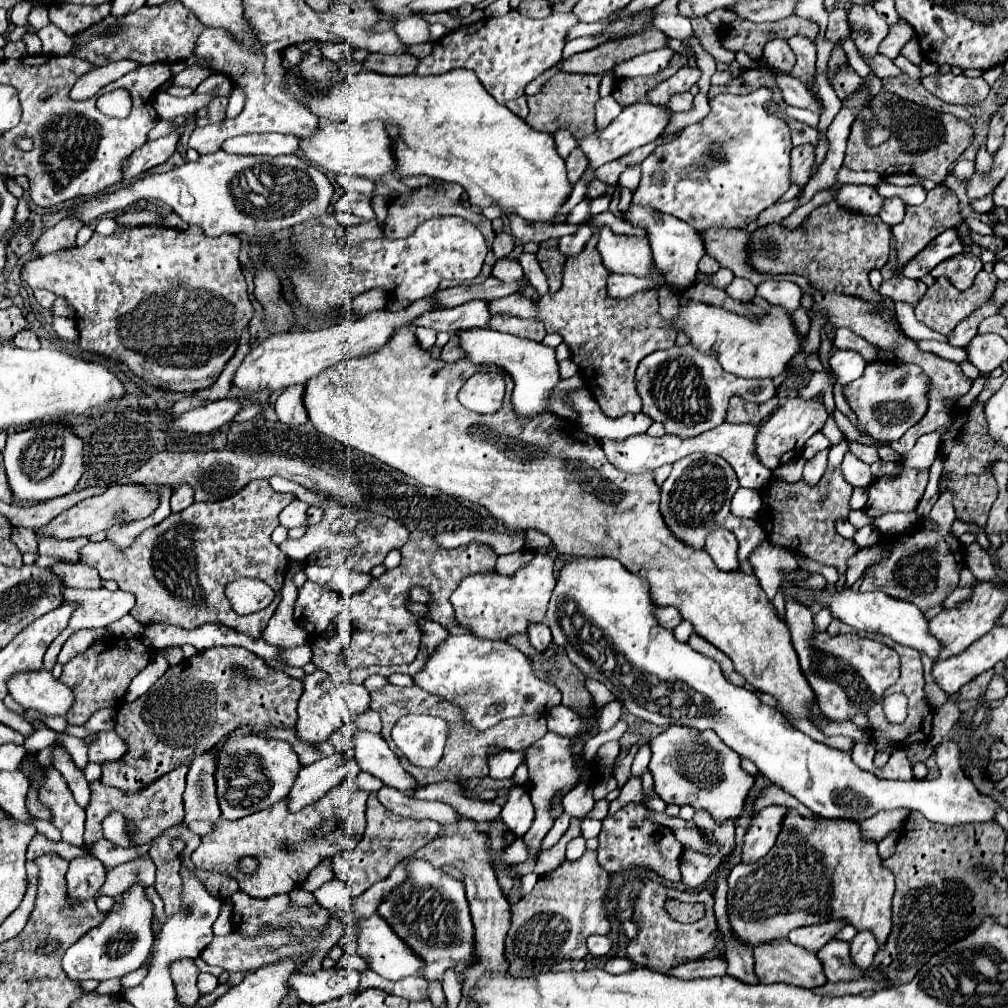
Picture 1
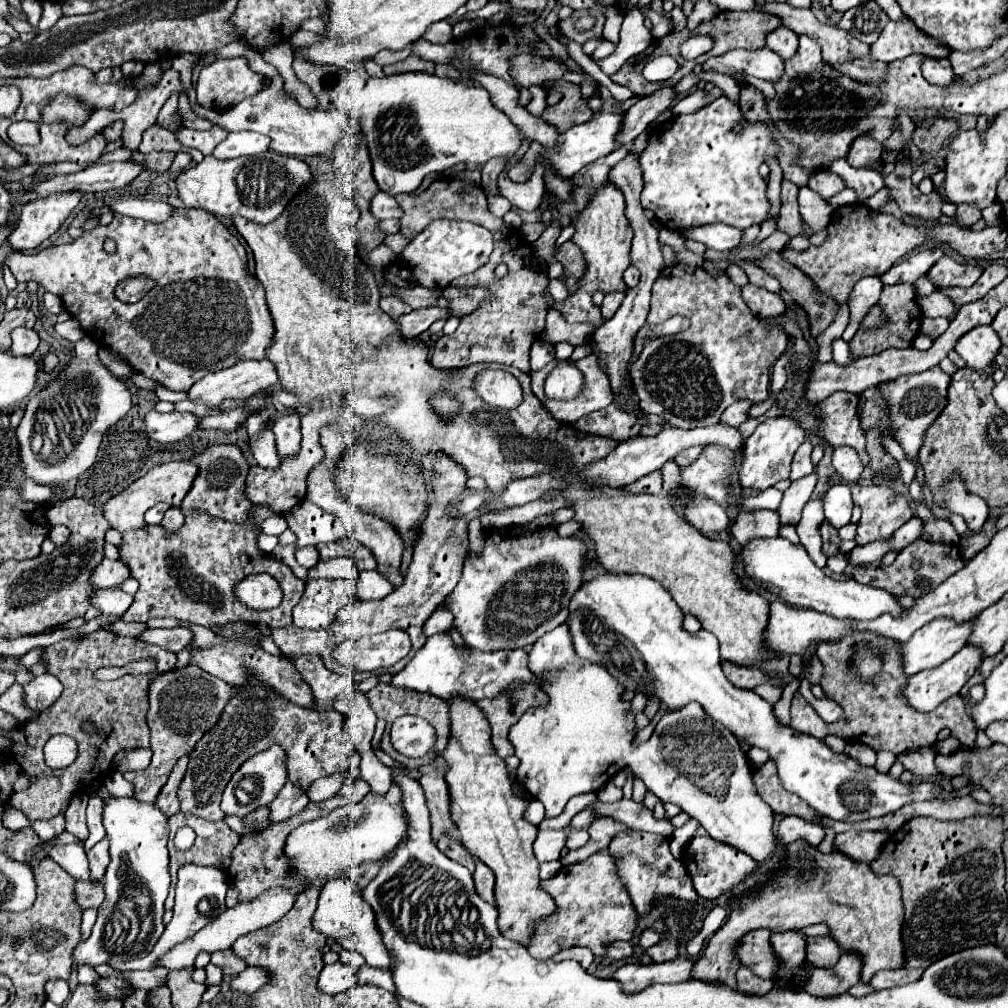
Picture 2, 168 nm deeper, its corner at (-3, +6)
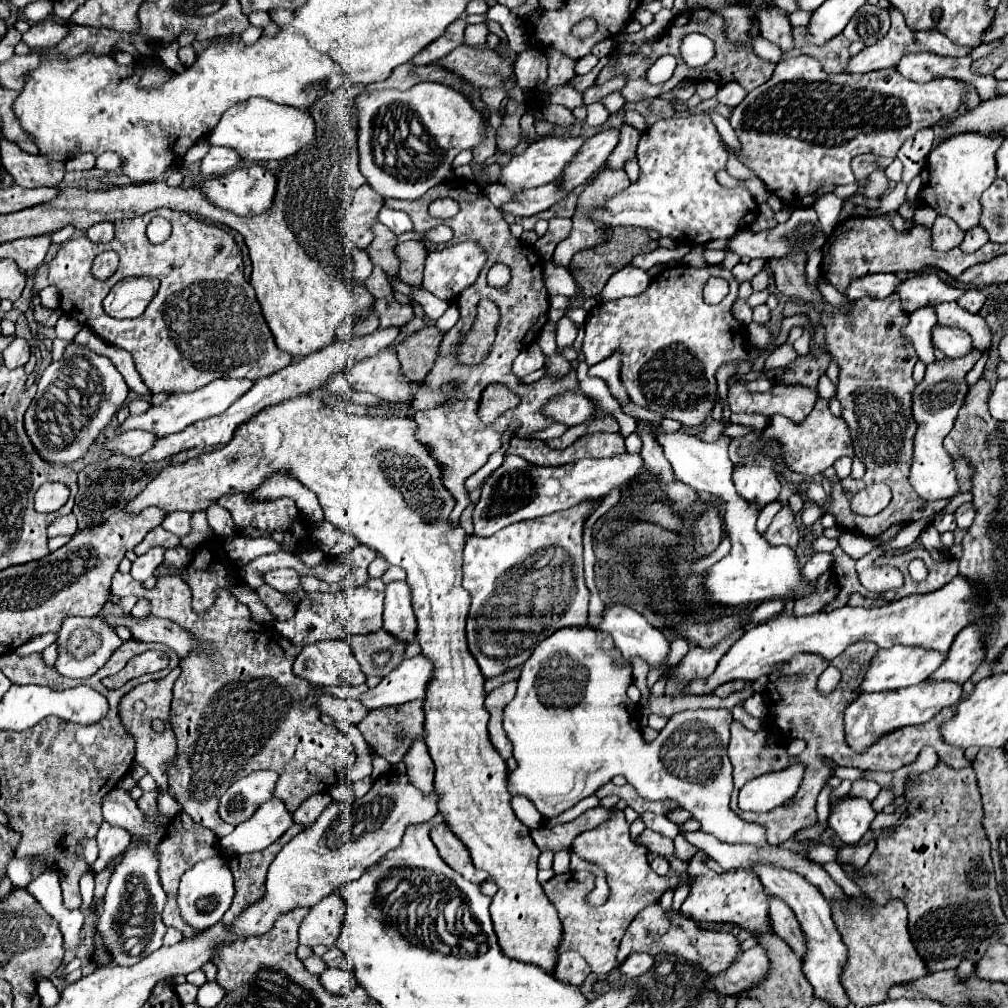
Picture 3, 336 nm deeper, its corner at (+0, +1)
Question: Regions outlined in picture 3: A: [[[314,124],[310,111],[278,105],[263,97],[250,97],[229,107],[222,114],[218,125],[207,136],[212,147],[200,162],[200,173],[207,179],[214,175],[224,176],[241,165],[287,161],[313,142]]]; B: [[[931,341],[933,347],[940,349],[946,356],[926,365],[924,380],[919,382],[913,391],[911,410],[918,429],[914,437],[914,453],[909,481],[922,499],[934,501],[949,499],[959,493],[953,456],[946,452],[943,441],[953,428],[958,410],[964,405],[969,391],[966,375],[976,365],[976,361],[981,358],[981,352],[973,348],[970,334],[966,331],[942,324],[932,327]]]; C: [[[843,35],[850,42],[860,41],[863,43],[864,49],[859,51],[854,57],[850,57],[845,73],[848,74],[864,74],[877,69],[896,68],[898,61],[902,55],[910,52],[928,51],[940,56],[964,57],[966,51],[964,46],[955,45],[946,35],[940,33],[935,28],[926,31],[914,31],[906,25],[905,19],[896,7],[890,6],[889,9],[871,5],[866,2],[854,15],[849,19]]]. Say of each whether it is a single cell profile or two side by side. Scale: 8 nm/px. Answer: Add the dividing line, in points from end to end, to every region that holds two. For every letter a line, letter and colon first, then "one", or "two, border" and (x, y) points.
A: two, border (212, 146), (225, 146), (235, 150), (242, 164)
B: two, border (973, 348), (961, 356), (945, 357)
C: two, border (889, 9), (890, 25), (887, 32), (872, 44), (864, 46)

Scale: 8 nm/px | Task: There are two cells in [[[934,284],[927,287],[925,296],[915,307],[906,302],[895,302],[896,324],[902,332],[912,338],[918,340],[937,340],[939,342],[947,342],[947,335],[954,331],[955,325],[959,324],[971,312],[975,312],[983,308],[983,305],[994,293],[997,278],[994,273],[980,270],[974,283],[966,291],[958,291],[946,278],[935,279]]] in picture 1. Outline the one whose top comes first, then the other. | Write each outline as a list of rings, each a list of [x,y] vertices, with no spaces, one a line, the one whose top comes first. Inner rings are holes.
[[[984,269],[978,272],[974,283],[966,291],[958,291],[946,278],[935,280],[934,284],[927,287],[925,296],[914,307],[914,313],[919,322],[942,335],[948,335],[949,332],[954,331],[955,325],[964,320],[971,312],[982,309],[985,302],[994,293],[998,281],[994,273],[985,272]]]
[[[895,302],[896,324],[902,332],[912,338],[918,340],[937,340],[939,342],[947,342],[947,335],[942,335],[935,330],[931,330],[922,322],[917,320],[914,313],[914,307],[906,302]]]

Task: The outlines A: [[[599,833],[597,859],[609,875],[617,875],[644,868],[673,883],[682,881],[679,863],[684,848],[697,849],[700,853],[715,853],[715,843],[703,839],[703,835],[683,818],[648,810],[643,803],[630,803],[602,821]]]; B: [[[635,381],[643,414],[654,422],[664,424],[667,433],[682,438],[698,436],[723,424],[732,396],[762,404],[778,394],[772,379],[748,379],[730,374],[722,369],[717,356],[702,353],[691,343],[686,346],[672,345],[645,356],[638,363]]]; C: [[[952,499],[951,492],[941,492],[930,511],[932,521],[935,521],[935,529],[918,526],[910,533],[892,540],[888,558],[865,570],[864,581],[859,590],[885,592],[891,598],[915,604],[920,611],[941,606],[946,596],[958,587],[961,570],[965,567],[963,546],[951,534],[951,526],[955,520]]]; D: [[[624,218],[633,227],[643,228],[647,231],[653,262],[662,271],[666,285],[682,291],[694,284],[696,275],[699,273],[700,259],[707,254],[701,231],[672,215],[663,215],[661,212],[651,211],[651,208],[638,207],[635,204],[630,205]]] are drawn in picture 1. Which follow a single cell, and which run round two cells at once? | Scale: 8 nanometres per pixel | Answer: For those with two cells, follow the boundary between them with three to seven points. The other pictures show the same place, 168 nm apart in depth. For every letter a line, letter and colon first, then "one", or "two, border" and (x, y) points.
A: two, border (648, 810), (646, 817), (652, 822), (664, 826), (684, 847)
B: one
C: one
D: one

